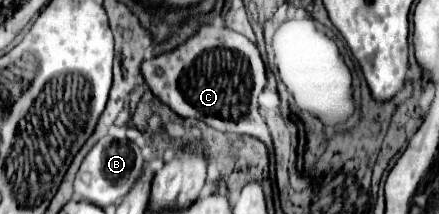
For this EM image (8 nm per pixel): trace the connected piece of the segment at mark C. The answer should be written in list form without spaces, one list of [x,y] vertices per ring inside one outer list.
[[[204,26],[200,34],[164,56],[164,68],[154,70],[154,58],[140,64],[144,82],[166,106],[184,118],[198,118],[220,132],[250,134],[272,146],[268,126],[258,114],[258,94],[266,86],[266,66],[254,42],[242,34]]]

